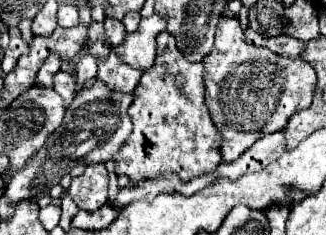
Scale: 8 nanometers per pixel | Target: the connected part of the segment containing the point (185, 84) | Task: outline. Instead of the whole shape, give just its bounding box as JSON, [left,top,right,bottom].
[114,31,222,185]

